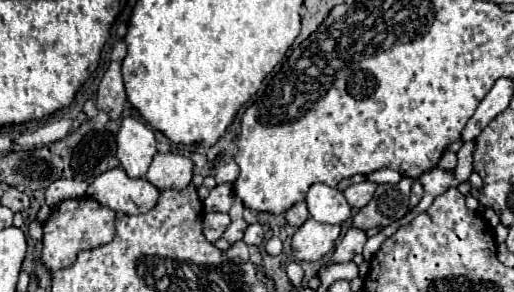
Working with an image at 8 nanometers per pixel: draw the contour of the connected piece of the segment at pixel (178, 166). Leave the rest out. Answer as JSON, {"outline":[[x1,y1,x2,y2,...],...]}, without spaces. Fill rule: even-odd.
{"outline":[[157,153,153,157,153,163,149,165,149,171,145,175,145,179,149,183,153,183,159,191,165,189,183,189,191,183,191,175,193,175,193,161,177,155,177,153]]}

